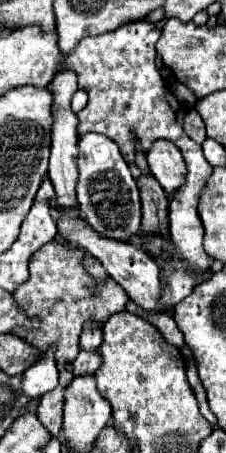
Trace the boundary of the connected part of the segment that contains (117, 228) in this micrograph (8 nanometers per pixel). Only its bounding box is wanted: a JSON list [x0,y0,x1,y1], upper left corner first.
[77,133,141,241]

